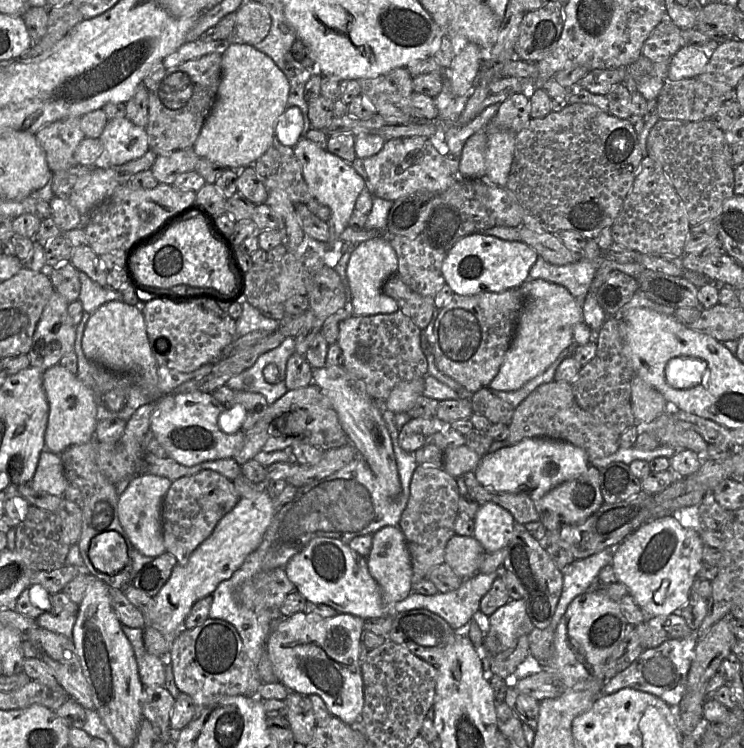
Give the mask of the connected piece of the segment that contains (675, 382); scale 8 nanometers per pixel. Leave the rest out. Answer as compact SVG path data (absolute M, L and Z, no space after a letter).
M679 356L669 360L666 366L666 379L676 388L690 388L700 384L707 373L707 363L690 356Z

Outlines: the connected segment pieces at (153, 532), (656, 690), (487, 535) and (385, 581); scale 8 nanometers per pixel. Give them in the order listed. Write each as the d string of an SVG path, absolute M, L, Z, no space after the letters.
M139 474L118 498L120 524L133 547L145 556L154 558L166 552L162 536L161 509L171 482L163 476Z
M693 631L681 639L667 640L657 647L645 649L625 670L612 677L603 687L604 694L633 688L659 697L673 708L679 708L686 692L688 673L695 656L697 636Z
M496 503L482 504L473 520L473 537L486 552L505 548L513 537L516 521L508 510Z
M386 526L372 535L372 547L367 556L367 566L371 576L381 589L382 601L391 608L397 601L405 599L412 590L412 564L407 543L399 526Z

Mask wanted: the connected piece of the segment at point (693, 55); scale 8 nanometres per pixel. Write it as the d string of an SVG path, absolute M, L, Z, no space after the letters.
M687 45L679 49L670 58L666 80L679 81L701 74L710 58L700 48L701 46Z

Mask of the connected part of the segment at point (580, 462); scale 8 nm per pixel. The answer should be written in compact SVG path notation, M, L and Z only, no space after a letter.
M525 438L495 452L486 453L474 473L479 484L487 489L525 493L536 500L559 484L584 474L589 463L587 453L571 443L547 438Z

